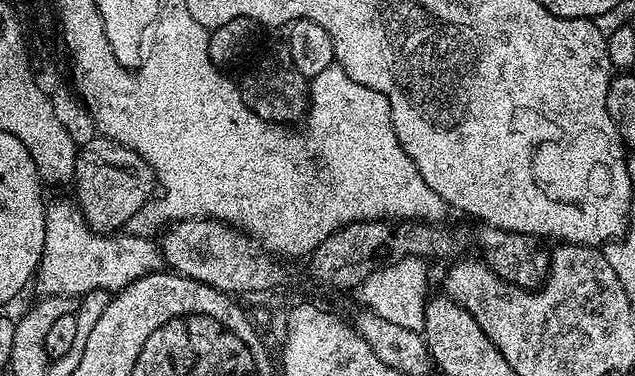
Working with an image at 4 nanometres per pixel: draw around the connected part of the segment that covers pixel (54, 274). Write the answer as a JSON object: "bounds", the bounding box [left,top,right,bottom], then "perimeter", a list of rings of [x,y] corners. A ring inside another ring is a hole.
{"bounds":[37,200,163,298],"perimeter":[[[59,200],[56,204],[47,204],[45,246],[37,273],[37,285],[39,284],[40,293],[44,297],[81,298],[87,292],[102,288],[114,294],[163,267],[163,253],[154,239],[130,234],[95,232],[74,203],[66,204]]]}

